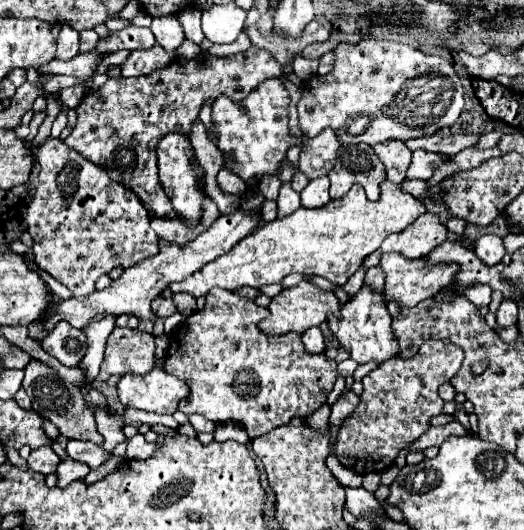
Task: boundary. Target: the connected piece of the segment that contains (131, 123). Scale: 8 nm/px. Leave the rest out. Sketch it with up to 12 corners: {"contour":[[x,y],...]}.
{"contour":[[270,52],[108,80],[64,140],[160,218],[156,144],[208,98],[282,76]]}

